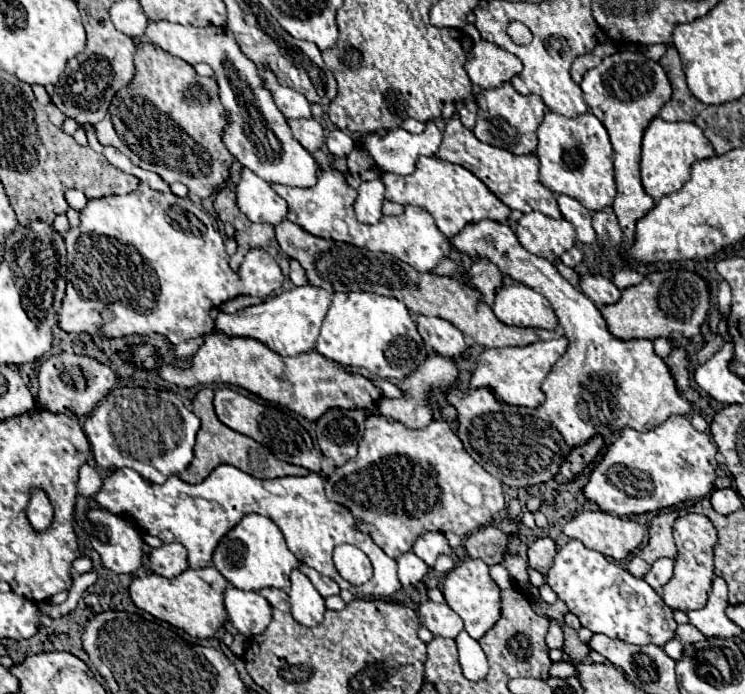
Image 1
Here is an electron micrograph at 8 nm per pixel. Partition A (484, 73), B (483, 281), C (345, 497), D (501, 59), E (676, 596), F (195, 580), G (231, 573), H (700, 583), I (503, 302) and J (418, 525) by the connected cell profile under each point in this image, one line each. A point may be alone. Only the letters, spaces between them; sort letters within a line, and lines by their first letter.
A D
B
C J
E H
F
G
I

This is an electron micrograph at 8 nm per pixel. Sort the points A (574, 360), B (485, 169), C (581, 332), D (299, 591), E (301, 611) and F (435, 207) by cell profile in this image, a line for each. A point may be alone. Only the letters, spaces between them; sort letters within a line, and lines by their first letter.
A C
B
D E
F

